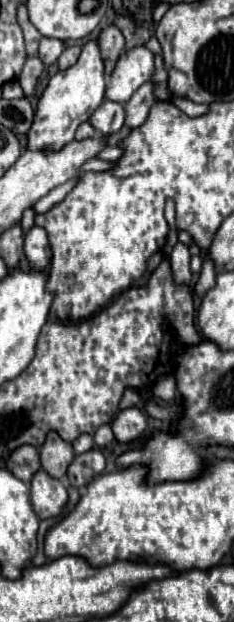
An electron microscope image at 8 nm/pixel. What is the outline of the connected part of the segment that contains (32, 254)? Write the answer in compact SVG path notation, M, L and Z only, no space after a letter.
M37 225L25 237L25 257L33 271L45 271L51 263L51 247L47 241L47 233Z

